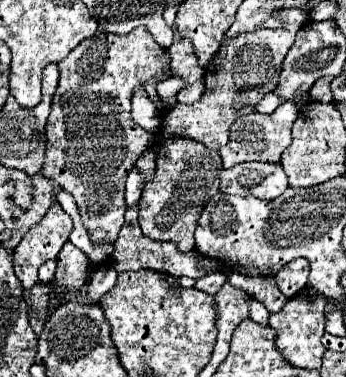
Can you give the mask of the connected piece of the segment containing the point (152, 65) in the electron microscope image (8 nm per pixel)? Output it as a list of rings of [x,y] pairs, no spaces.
[[[136,27],[128,35],[98,33],[94,39],[84,39],[66,59],[58,63],[58,69],[60,83],[46,125],[46,159],[42,165],[42,175],[58,183],[76,199],[82,223],[94,245],[114,243],[126,213],[126,175],[130,173],[130,167],[142,155],[142,151],[146,151],[154,143],[154,135],[146,133],[146,129],[142,129],[130,117],[132,95],[140,85],[146,85],[150,79],[158,77],[160,81],[164,81],[172,77],[170,55],[154,41],[154,37],[144,27]]]

